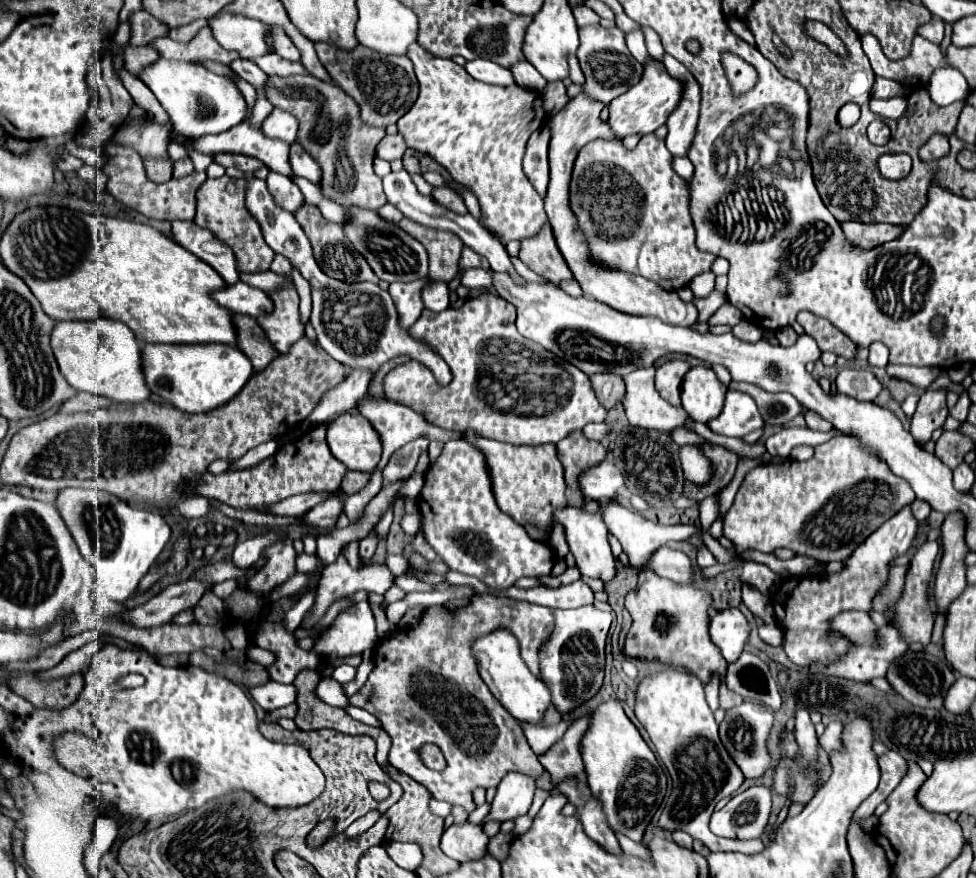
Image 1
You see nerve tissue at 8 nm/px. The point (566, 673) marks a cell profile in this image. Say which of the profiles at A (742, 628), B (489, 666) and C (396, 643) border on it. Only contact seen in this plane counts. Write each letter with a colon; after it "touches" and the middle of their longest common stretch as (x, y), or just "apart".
A: apart
B: touches (549, 690)
C: touches (544, 643)

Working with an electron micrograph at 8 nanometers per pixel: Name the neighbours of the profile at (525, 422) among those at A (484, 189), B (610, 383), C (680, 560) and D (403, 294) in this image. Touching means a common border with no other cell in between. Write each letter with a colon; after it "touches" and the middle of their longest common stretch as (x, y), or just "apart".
A: apart
B: touches (595, 394)
C: apart
D: touches (418, 317)

